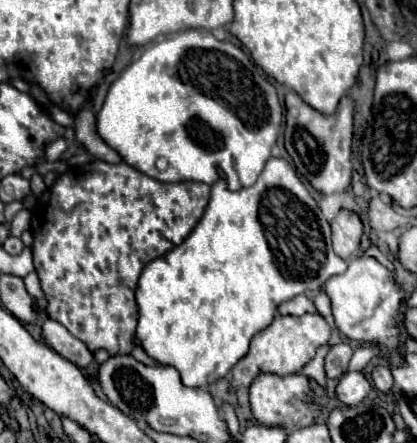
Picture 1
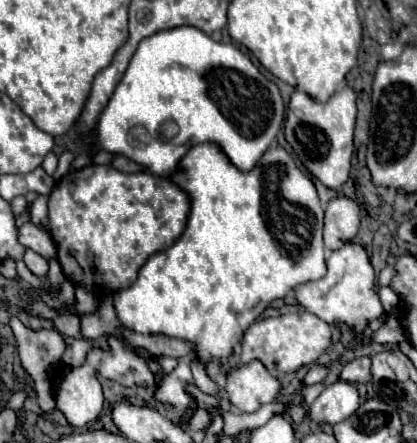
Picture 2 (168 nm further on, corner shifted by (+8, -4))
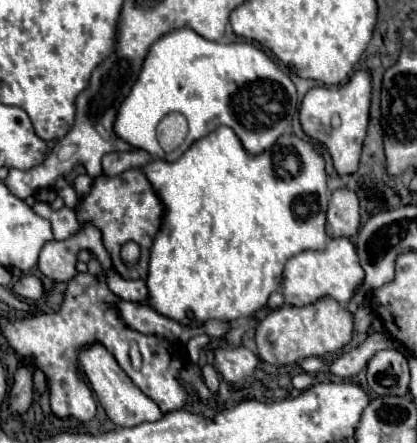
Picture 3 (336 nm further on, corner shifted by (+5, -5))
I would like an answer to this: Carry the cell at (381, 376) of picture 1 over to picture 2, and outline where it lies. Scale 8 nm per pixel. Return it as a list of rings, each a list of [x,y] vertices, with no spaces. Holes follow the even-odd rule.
[[[362,356],[362,358],[356,358],[352,362],[346,362],[340,378],[346,380],[346,382],[362,382],[362,384],[368,384],[372,380],[370,358]]]

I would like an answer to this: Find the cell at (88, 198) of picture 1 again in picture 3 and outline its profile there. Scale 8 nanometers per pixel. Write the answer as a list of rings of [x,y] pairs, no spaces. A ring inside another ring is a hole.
[[[129,169],[123,175],[117,177],[105,177],[99,175],[91,187],[91,193],[81,199],[77,209],[79,223],[93,223],[103,233],[103,245],[109,251],[113,259],[115,271],[123,279],[145,279],[147,277],[147,265],[149,265],[149,249],[153,245],[155,233],[159,231],[161,217],[163,217],[163,205],[153,191],[149,179],[141,173],[141,169]],[[135,241],[141,247],[141,257],[135,265],[125,265],[119,257],[123,243]]]

